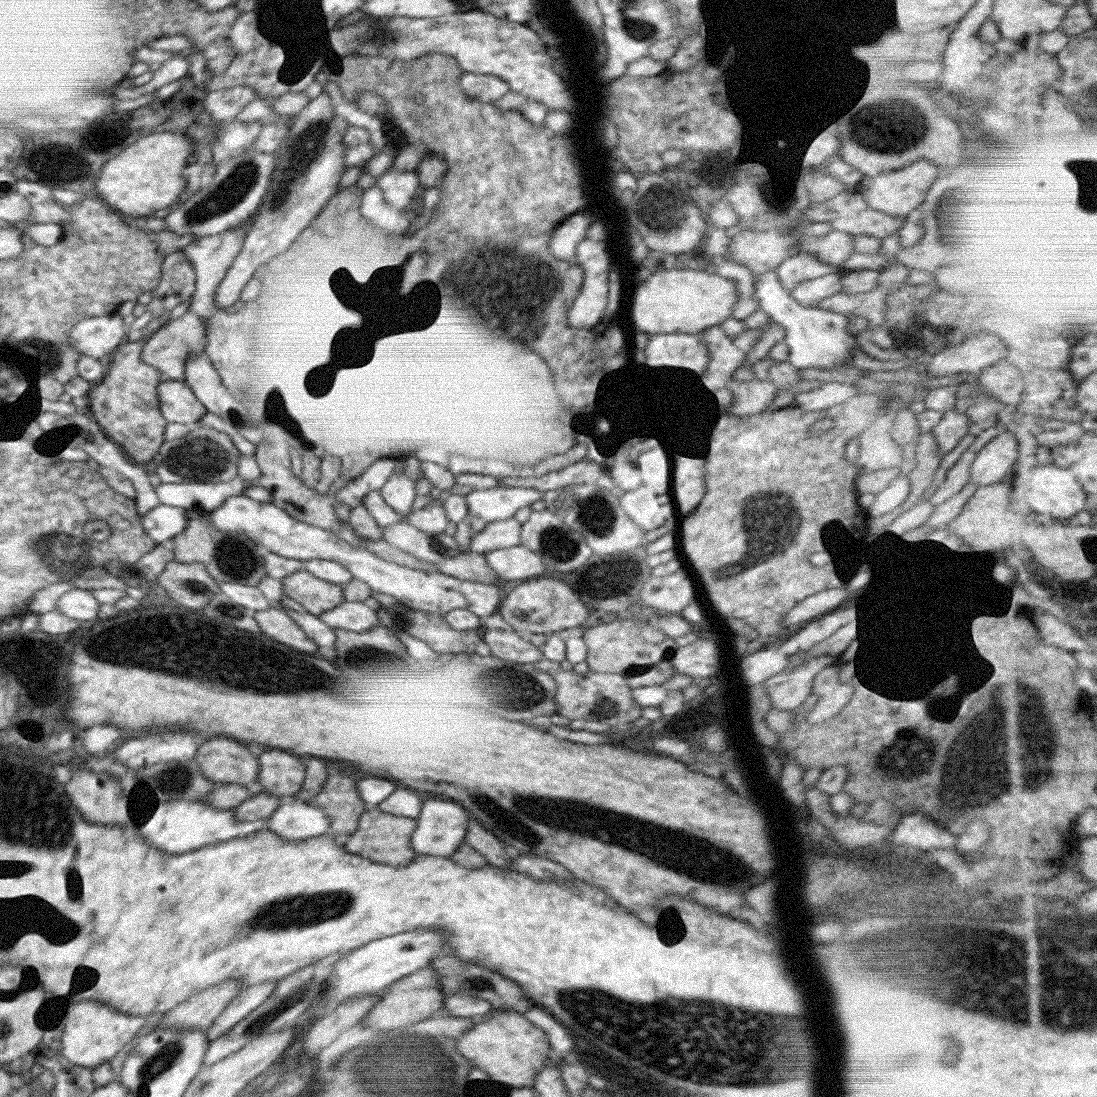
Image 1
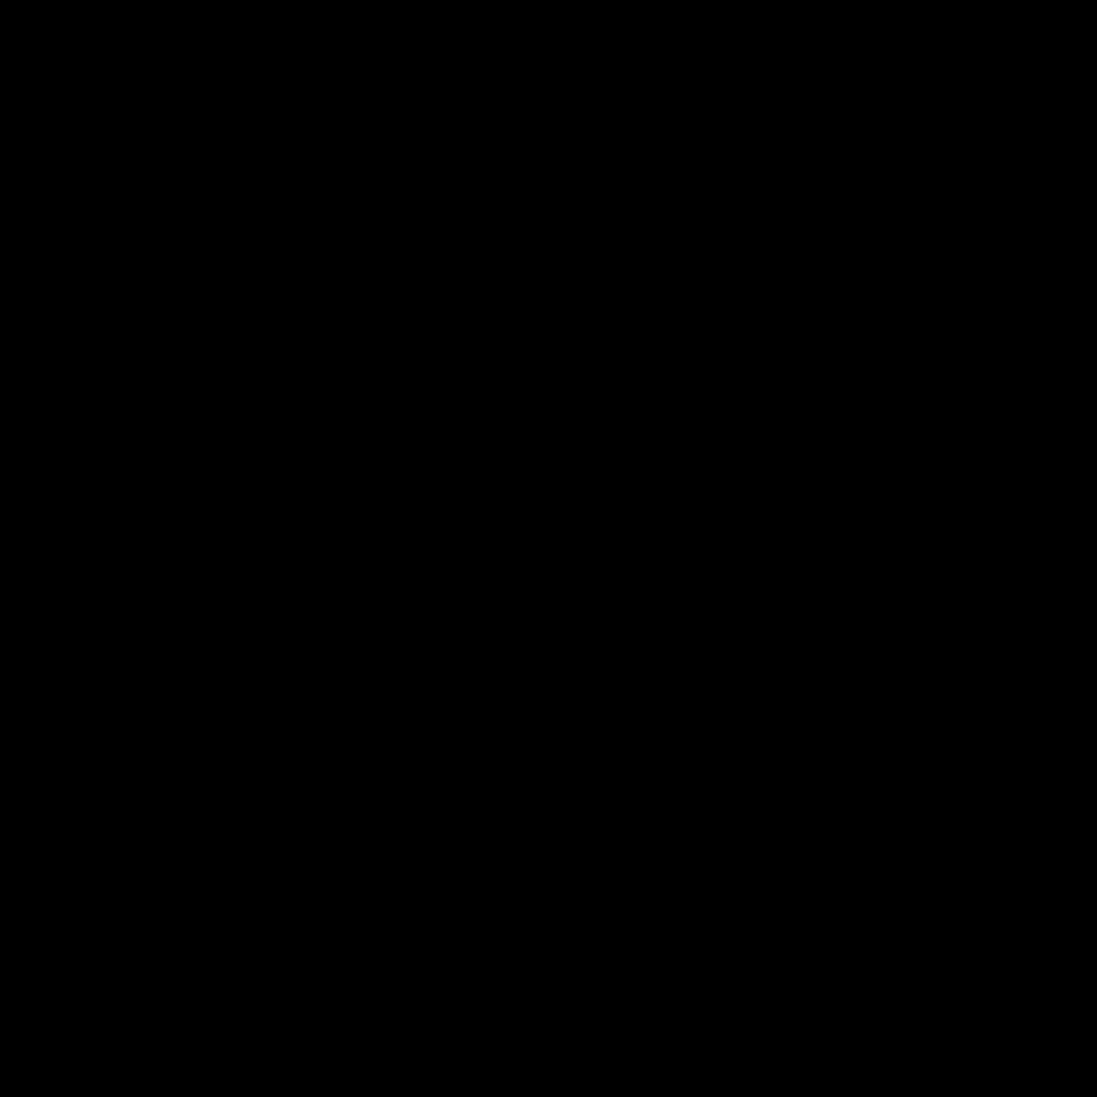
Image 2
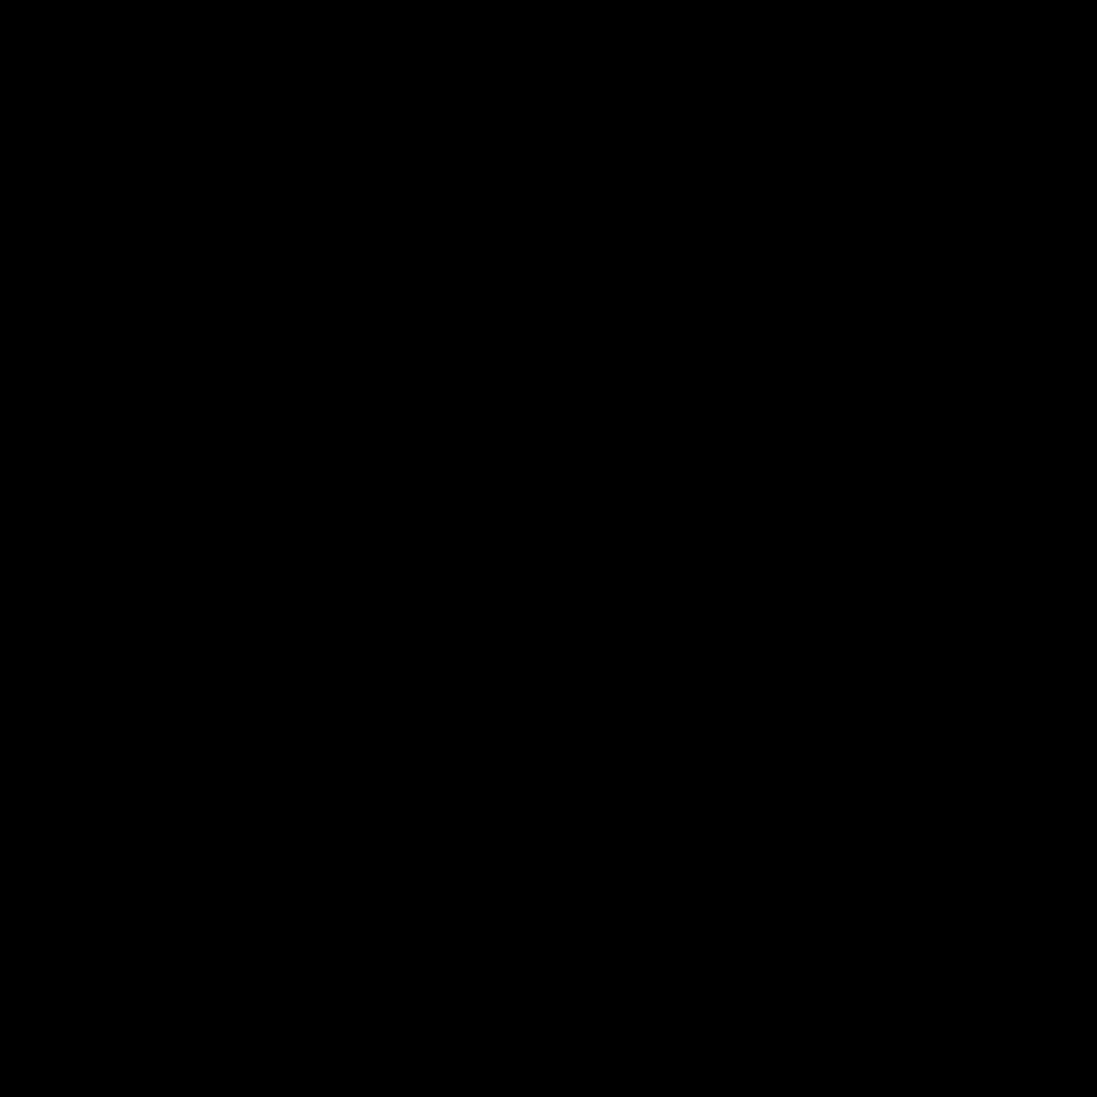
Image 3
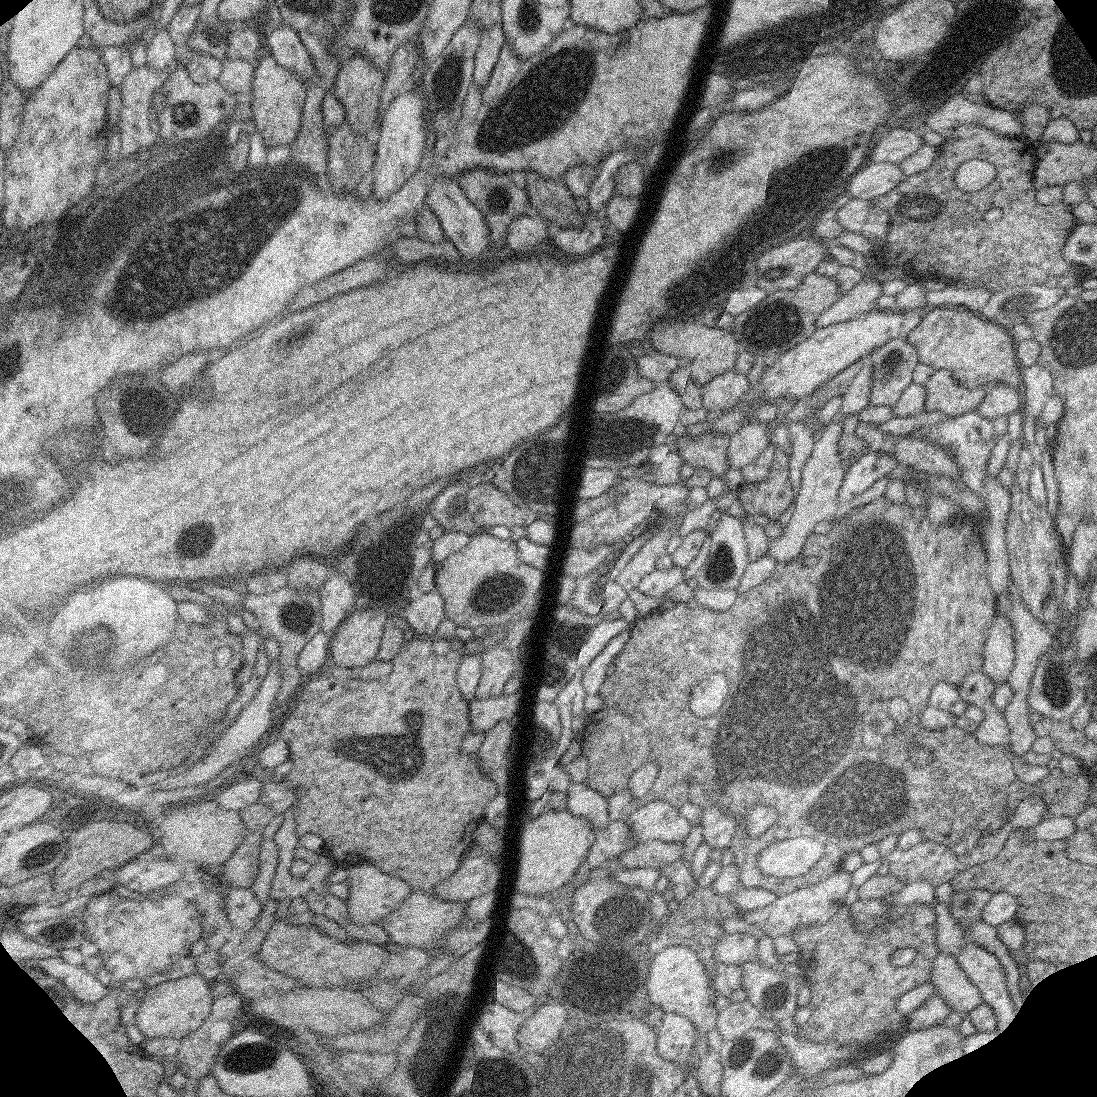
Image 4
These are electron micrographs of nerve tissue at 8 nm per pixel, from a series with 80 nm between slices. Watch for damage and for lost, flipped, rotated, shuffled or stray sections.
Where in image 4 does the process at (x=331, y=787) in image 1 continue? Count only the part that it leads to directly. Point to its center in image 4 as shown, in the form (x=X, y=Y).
(x=554, y=203)

